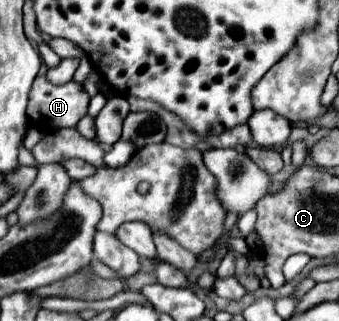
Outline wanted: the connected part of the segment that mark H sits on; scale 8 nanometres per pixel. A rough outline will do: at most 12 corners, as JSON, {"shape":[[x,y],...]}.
{"shape":[[37,76],[27,116],[41,130],[75,128],[89,96]]}

